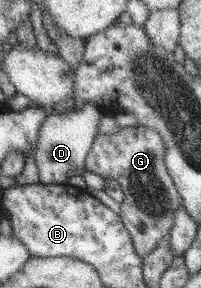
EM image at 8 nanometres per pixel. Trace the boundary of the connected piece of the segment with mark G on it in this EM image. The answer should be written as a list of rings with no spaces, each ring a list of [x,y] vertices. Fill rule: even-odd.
[[[137,123],[121,128],[113,135],[98,133],[85,160],[86,171],[98,173],[105,179],[115,179],[121,185],[125,198],[120,216],[131,234],[135,251],[144,259],[166,235],[170,235],[176,209],[182,203],[165,163],[166,151],[159,132]]]

